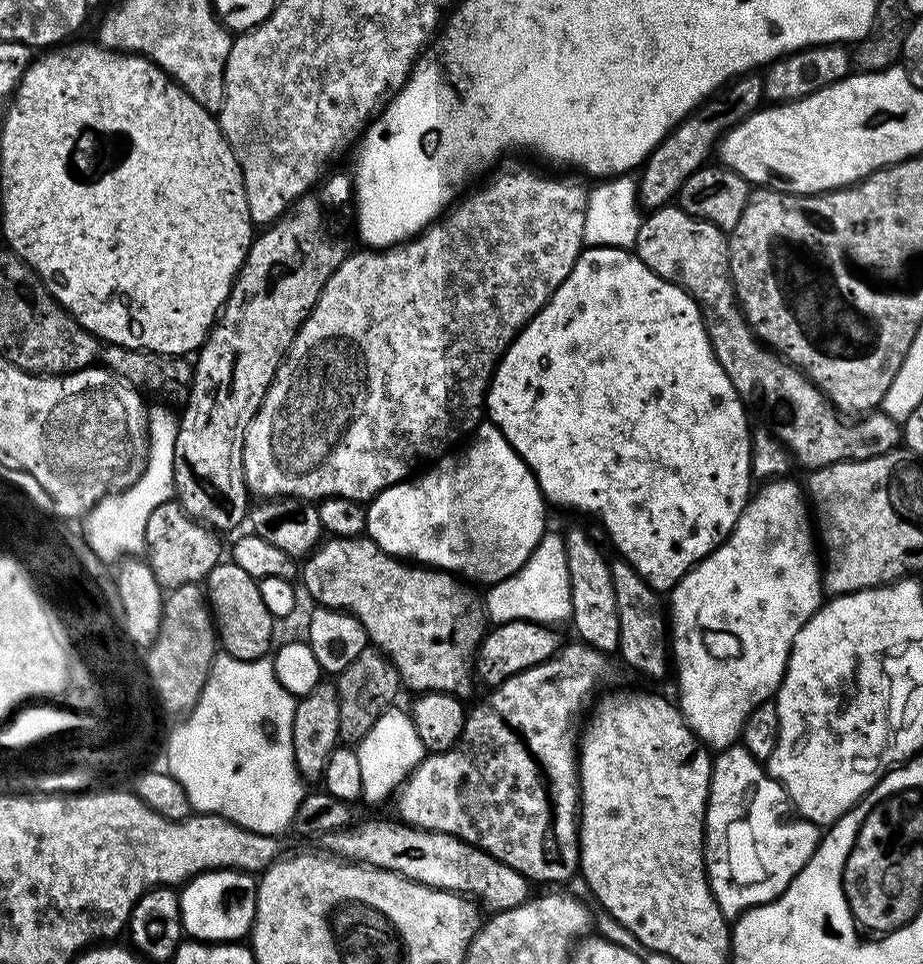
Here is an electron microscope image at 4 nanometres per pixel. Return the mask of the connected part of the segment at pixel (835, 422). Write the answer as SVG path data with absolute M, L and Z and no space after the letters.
M665 206L649 211L643 217L634 251L654 274L690 293L692 301L700 307L706 338L711 342L712 352L722 370L726 371L726 378L730 378L741 398L757 396L772 411L776 419L776 439L804 470L824 468L839 460L865 460L893 451L901 443L902 428L887 411L873 411L868 418L872 420L866 421L864 428L843 428L841 417L824 393L800 369L756 339L736 307L736 292L732 289L728 265L728 242L725 229L709 220L686 214L686 210L678 206Z

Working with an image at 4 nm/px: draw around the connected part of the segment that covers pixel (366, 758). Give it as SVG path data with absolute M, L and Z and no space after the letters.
M389 706L373 719L367 732L355 745L358 766L362 766L363 799L384 800L393 795L401 781L424 759L426 750L414 730L414 722L407 711Z

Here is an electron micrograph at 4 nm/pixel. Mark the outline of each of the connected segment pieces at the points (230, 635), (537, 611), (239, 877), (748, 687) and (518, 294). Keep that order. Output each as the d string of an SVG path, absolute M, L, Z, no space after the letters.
M222 560L216 564L204 581L205 595L209 601L209 609L213 616L213 625L216 629L217 639L221 649L228 652L228 656L235 660L259 660L268 653L268 644L272 636L272 623L274 617L266 608L260 594L257 579L242 570L240 566L230 560Z
M545 531L544 537L524 565L505 580L495 581L488 593L483 593L482 603L489 621L505 624L515 620L529 620L535 624L556 626L559 620L571 621L570 570L566 570L566 546L558 531Z
M218 868L191 877L178 892L180 898L180 922L183 931L187 935L189 932L192 935L189 937L200 942L243 941L251 933L252 920L256 916L256 885L257 881L249 873L238 872L235 868Z
M773 478L761 483L742 510L732 533L726 539L720 541L712 549L710 555L703 556L682 579L677 580L676 585L673 586L670 595L667 597L669 600L666 600L666 608L670 613L670 656L674 661L676 684L680 687L678 707L685 722L692 728L692 733L697 740L700 741L701 745L712 750L731 748L733 744L737 743L740 740L740 731L744 728L746 718L758 705L773 699L776 689L780 686L780 680L784 676L784 670L788 665L788 655L798 630L816 613L816 609L822 603L822 560L817 549L816 552L812 549L814 528L810 523L810 508L806 503L806 496L801 485L799 488L798 485L786 481L787 479L784 478Z
M524 164L518 165L513 172L495 172L487 177L489 180L485 184L478 185L473 192L465 191L420 235L413 236L402 244L394 244L391 248L360 250L364 252L356 252L353 256L352 253L345 255L344 261L340 263L338 270L334 270L334 274L320 291L315 306L297 330L292 345L280 361L260 409L244 431L244 481L253 497L371 498L382 489L401 483L411 473L408 471L415 464L446 451L463 432L471 433L476 425L485 419L488 385L492 383L492 373L495 372L500 357L504 355L513 338L524 329L525 324L547 304L554 290L558 290L558 286L570 274L585 247L583 218L589 194L589 189L585 186L583 188L576 180L543 176L540 172L531 172Z

